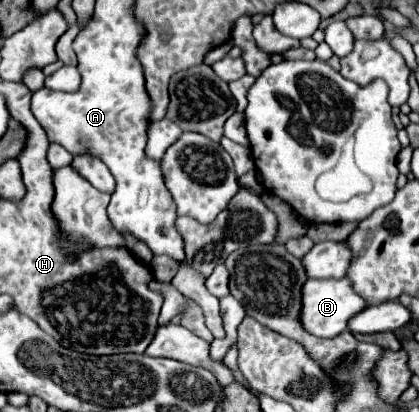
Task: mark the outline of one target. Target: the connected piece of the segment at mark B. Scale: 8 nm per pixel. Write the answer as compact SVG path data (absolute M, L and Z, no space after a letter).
M341 278L341 280L307 280L303 284L301 290L301 326L303 330L307 330L309 334L317 336L317 338L335 338L337 334L341 334L347 328L347 320L351 318L351 314L357 314L359 310L365 308L365 300L359 298L353 288L349 278Z

